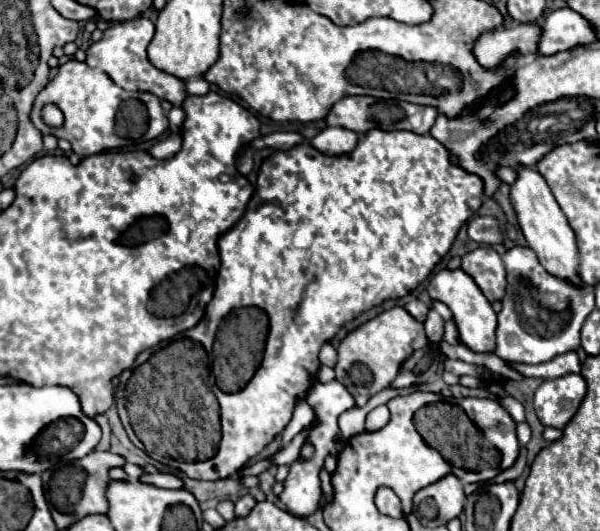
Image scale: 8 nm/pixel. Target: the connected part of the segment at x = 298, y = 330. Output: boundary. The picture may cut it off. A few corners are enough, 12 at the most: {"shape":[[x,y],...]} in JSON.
{"shape":[[431,135],[277,151],[219,239],[212,357],[269,313],[261,367],[209,385],[225,479],[283,433],[317,353],[417,289],[483,203]]}

